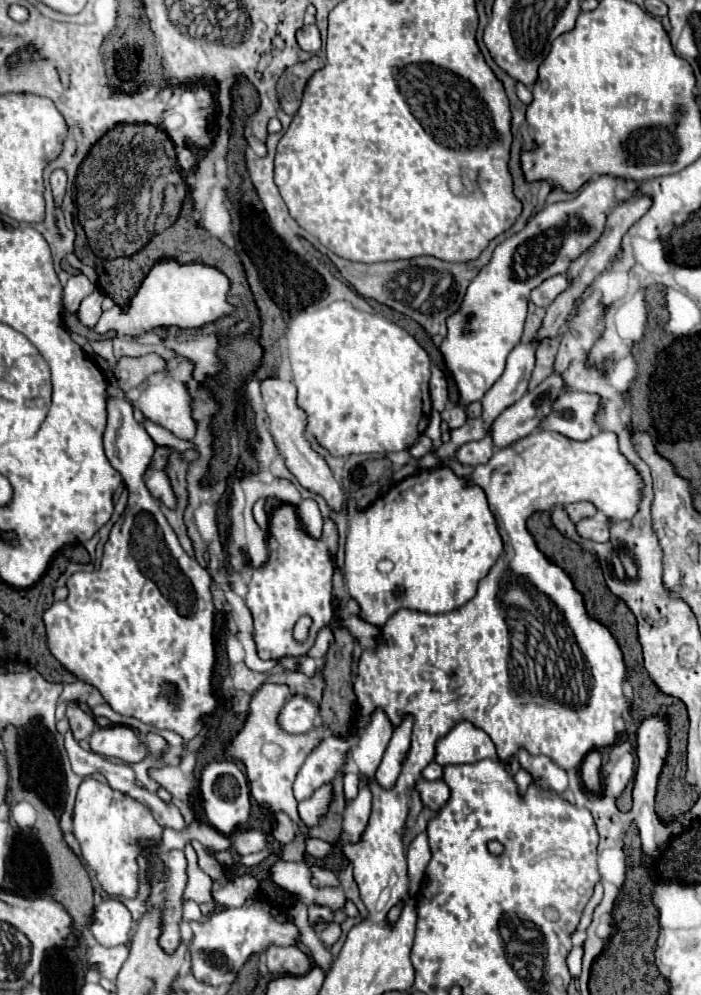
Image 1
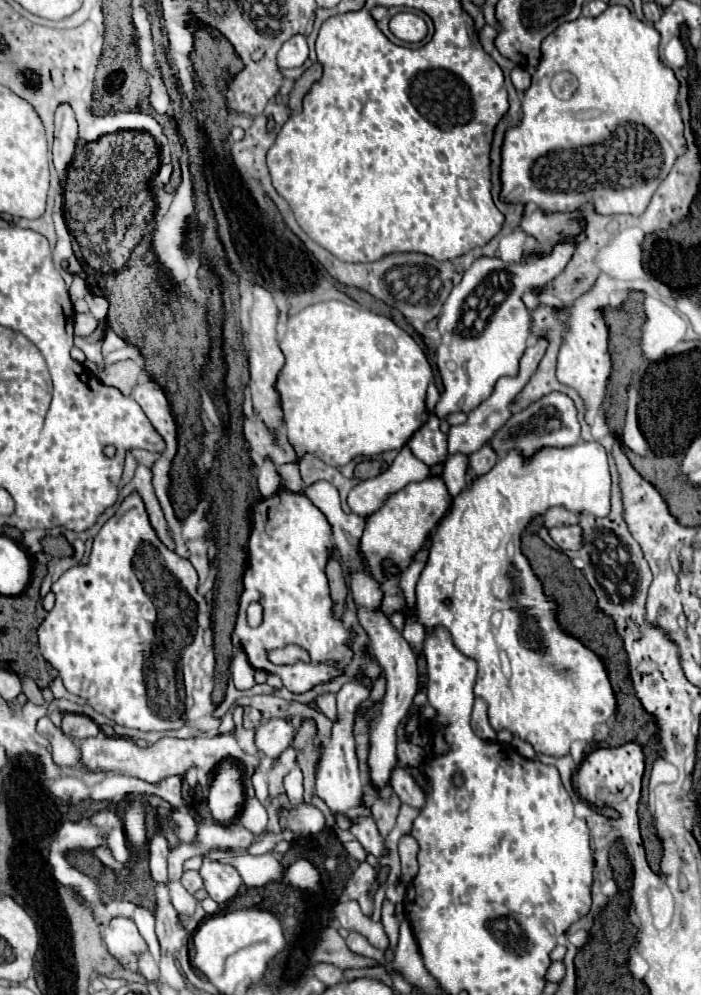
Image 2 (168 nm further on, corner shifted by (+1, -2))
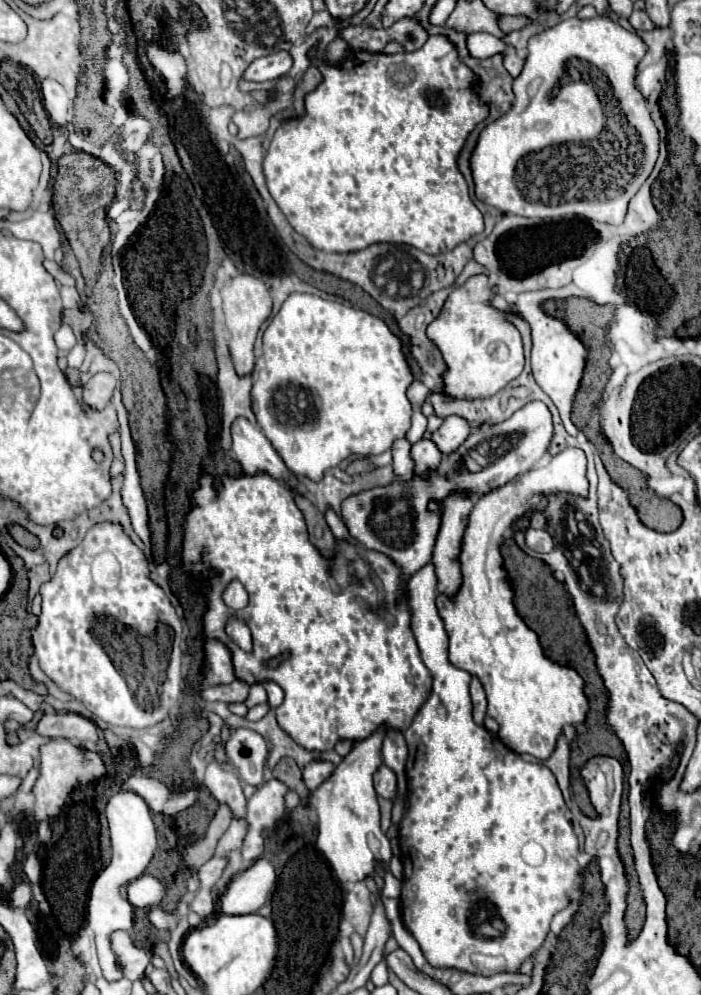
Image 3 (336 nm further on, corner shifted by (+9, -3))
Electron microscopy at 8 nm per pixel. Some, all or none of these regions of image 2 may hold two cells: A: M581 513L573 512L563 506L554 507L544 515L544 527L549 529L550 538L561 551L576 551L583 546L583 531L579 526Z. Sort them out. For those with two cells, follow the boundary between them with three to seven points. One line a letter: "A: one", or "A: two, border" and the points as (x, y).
A: two, border (578, 525), (566, 524), (548, 528)

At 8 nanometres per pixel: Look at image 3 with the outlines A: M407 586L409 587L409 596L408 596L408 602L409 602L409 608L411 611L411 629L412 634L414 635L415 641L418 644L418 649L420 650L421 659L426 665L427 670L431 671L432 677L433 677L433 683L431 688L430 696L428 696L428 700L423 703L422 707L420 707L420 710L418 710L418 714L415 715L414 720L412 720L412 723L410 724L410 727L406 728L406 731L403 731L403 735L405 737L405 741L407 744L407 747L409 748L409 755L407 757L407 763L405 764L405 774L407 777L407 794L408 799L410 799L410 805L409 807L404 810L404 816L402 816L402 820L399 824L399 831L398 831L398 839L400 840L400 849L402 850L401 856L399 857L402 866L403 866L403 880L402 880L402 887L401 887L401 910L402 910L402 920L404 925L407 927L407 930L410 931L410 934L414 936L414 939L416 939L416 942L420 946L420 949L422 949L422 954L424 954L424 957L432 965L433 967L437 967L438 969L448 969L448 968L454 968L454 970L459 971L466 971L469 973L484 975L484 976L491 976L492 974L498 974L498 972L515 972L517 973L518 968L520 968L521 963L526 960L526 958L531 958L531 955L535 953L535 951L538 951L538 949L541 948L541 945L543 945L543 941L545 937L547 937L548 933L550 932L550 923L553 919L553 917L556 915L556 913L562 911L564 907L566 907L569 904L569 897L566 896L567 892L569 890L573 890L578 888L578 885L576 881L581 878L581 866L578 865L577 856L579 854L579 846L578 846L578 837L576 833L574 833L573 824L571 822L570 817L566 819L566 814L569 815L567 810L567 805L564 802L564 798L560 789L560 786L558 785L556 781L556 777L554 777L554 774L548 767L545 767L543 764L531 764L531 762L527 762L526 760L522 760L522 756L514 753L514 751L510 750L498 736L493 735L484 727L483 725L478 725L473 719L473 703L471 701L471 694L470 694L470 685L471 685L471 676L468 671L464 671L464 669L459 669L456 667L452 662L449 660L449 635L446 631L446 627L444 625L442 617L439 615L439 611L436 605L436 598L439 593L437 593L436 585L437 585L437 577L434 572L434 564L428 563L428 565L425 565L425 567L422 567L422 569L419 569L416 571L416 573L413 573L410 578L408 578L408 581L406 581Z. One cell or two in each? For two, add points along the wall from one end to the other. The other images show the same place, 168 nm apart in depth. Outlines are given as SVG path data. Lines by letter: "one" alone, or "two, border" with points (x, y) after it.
A: one

